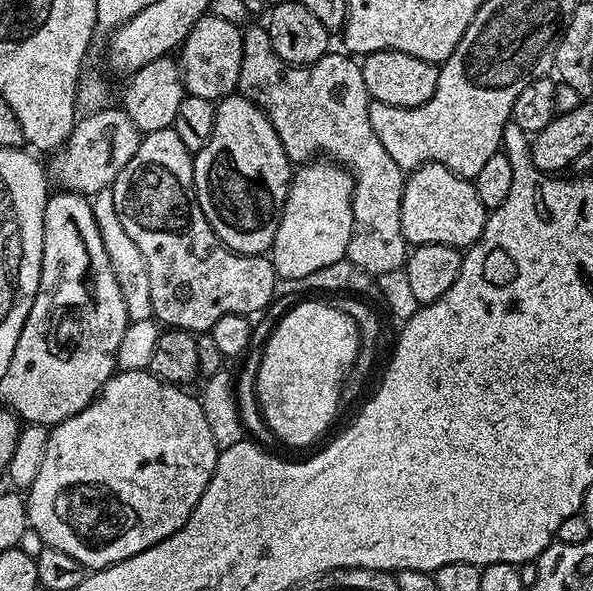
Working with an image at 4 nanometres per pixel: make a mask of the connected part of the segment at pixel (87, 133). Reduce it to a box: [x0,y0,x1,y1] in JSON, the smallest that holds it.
[49,108,140,196]

